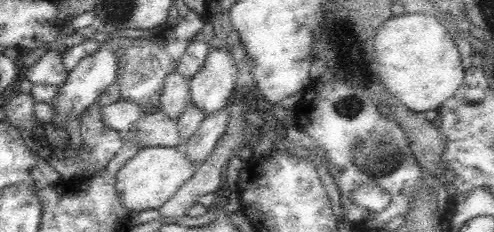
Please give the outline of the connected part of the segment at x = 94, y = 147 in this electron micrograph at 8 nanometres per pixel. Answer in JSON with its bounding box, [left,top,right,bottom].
[48,102,124,183]

